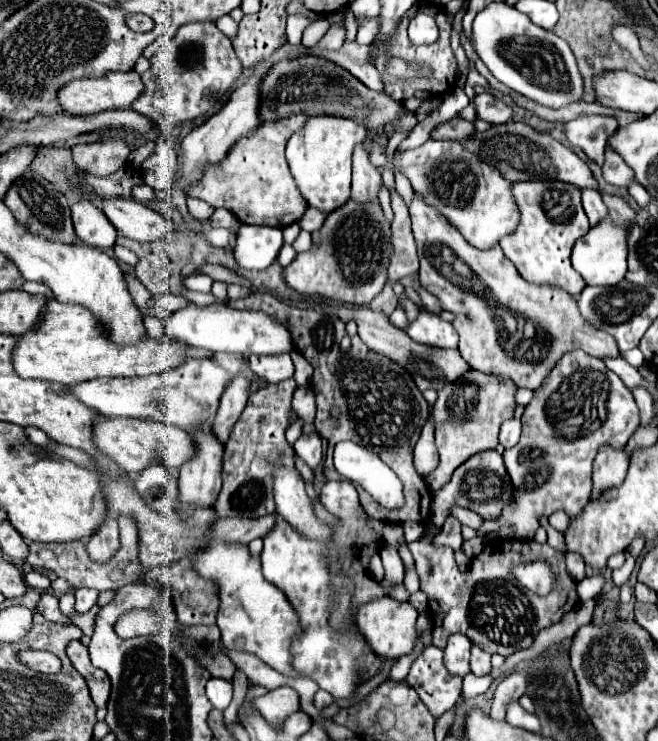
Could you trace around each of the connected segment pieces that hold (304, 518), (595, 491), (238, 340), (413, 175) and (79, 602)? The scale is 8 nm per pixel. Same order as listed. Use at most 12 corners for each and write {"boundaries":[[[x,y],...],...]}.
{"boundaries":[[[272,465],[276,513],[308,539],[330,541],[298,469]],[[602,447],[594,459],[590,501],[622,485],[630,461]],[[188,305],[166,329],[214,353],[280,355],[292,333],[262,311]],[[458,141],[394,153],[478,249],[520,223],[512,185]],[[78,589],[76,613],[86,613],[98,599],[96,589]]]}

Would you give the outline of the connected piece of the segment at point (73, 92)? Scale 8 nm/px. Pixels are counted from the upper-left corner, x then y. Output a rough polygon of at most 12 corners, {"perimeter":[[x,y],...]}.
{"perimeter":[[136,71],[64,85],[70,115],[130,109],[144,85]]}

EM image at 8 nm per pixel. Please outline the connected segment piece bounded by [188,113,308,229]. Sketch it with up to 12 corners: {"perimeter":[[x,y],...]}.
{"perimeter":[[306,115],[264,123],[188,189],[242,223],[288,227],[308,203],[284,149]]}

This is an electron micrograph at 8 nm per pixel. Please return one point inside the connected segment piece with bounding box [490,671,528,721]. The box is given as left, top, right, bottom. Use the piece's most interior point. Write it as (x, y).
(514, 685)

